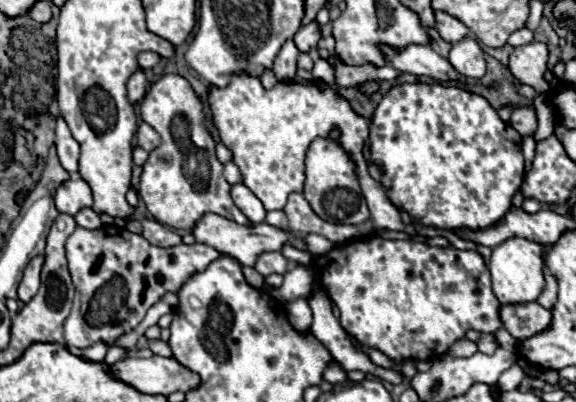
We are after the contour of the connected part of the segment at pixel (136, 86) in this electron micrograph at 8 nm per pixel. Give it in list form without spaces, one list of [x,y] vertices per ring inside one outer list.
[[[136,70],[128,80],[128,100],[130,104],[138,104],[146,94],[146,76],[142,70]]]

